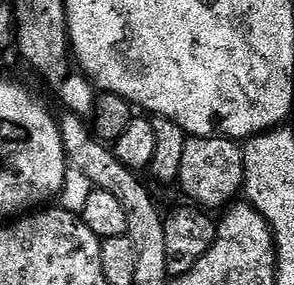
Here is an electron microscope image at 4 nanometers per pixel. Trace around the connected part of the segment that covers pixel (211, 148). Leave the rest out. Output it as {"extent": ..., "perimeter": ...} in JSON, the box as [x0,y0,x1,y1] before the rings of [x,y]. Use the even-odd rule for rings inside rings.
{"extent":[176,137,245,210],"perimeter":[[[189,137],[183,147],[183,161],[179,166],[176,184],[186,193],[190,202],[204,207],[206,210],[220,210],[234,200],[236,193],[242,192],[245,183],[245,154],[238,142],[227,137]]]}

